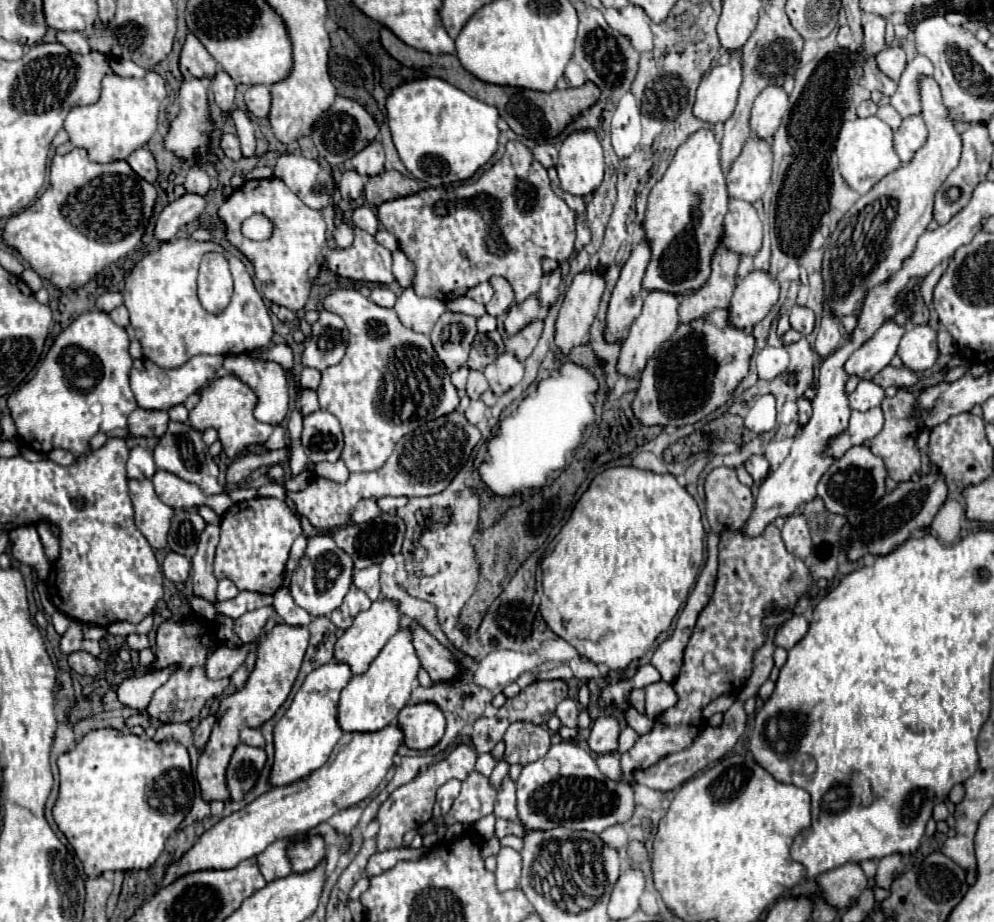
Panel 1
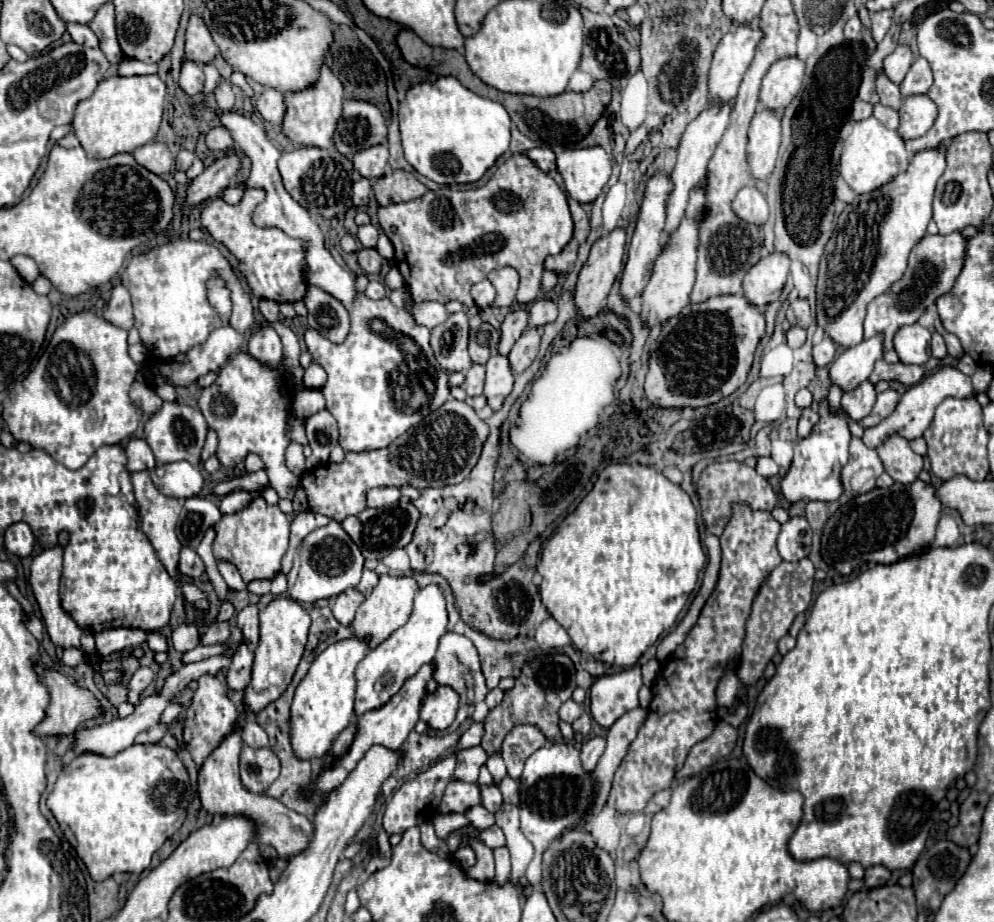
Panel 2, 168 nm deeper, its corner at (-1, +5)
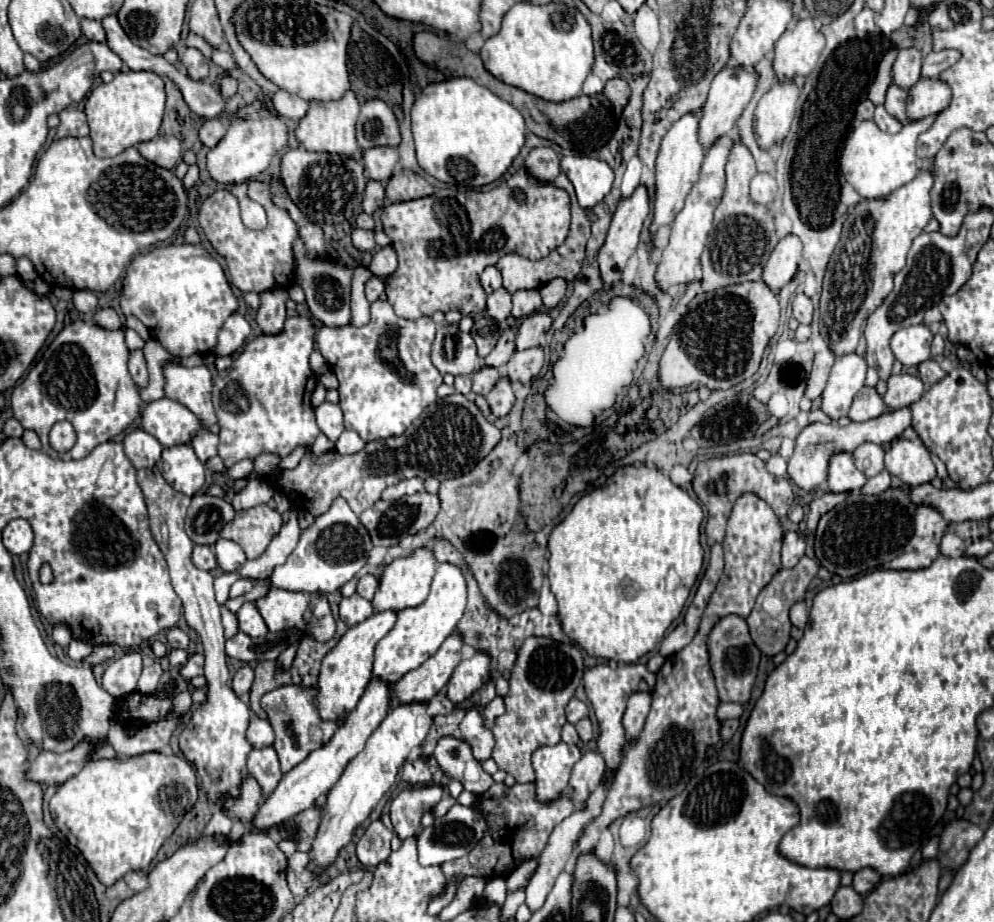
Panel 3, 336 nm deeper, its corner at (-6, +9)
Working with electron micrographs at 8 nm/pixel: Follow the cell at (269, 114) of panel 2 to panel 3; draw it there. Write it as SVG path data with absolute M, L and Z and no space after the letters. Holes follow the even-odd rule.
M279 89L279 91L271 97L271 101L273 101L275 111L277 111L281 117L291 119L291 121L303 119L305 113L307 113L307 109L309 109L309 103L307 103L305 99L297 97L297 95L291 95L291 93L283 91L283 89Z

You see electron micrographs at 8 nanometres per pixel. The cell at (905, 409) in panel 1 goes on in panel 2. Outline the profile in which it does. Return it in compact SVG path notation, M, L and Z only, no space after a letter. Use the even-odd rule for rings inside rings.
M890 435L878 449L886 473L898 483L912 483L922 471L922 457L910 449L910 443L900 435Z

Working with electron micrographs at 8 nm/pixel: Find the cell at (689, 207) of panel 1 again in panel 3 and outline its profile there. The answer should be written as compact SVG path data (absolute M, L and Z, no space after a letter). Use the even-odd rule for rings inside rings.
M733 63L725 65L715 75L715 79L711 83L709 97L707 97L705 105L703 105L701 123L699 123L699 141L705 147L711 147L717 137L727 135L727 133L733 133L735 123L741 117L741 111L745 109L745 105L751 101L757 83L759 83L759 73L753 67L739 67L739 65L733 65Z

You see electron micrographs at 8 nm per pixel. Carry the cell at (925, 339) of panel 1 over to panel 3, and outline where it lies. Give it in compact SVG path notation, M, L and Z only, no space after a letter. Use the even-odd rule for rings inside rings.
M911 325L905 329L895 331L891 337L891 351L897 361L901 361L905 367L915 367L923 361L927 361L929 349L931 349L933 333L929 331L927 325Z

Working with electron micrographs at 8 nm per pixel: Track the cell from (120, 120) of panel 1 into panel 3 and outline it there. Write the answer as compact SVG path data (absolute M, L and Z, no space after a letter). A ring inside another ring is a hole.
M119 71L111 83L101 83L91 89L85 99L85 115L89 123L89 137L97 157L115 157L127 147L151 141L159 127L165 107L163 79L149 71Z

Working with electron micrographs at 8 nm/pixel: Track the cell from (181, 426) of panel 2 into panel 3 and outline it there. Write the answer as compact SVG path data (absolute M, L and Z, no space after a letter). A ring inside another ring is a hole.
M163 397L143 409L141 425L163 447L173 447L193 439L199 429L199 419L185 405Z

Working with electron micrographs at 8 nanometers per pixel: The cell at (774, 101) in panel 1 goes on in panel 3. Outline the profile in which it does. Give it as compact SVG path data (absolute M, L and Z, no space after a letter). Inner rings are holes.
M801 17L775 43L773 69L779 79L801 79L809 75L825 47L823 33L811 17Z

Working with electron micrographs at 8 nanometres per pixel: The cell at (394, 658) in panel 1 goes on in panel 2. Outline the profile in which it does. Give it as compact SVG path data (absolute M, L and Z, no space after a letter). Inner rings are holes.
M430 585L422 591L416 593L414 599L414 609L406 625L396 629L386 641L382 641L376 649L372 649L358 665L356 669L356 703L354 703L354 713L356 717L384 707L400 687L418 673L418 669L426 663L432 663L436 655L436 647L440 637L446 633L446 601L442 597L442 591L436 585Z

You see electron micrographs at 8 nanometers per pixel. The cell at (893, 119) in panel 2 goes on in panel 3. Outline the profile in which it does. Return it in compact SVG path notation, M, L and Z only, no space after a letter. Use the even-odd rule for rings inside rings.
M879 105L879 107L875 109L875 119L873 119L873 121L875 121L877 127L879 127L881 131L885 131L885 133L897 133L897 131L901 131L901 127L903 127L895 117L891 117L891 115L885 111L883 105Z

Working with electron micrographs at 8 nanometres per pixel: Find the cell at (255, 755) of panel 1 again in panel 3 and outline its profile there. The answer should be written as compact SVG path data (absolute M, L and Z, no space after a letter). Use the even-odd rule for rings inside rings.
M273 747L253 749L247 757L247 775L259 783L259 787L263 789L263 795L267 797L283 777L275 749Z

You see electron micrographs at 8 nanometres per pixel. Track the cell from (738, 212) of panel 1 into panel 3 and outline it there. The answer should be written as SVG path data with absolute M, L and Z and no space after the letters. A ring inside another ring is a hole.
M757 173L751 181L751 199L761 205L769 205L775 199L777 181L769 173Z

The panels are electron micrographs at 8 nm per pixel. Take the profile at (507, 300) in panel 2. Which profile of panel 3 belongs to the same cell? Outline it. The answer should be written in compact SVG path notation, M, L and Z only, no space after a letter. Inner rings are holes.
M563 173L553 181L553 185L565 189L569 193L569 197L571 197L571 231L569 231L569 237L565 239L563 247L551 251L545 259L539 259L539 261L531 261L527 257L515 255L515 253L513 255L503 255L499 259L499 263L497 263L497 269L503 275L503 287L507 291L511 291L511 293L515 293L519 289L539 289L539 287L543 287L545 283L549 283L555 277L561 277L561 279L565 279L569 283L581 271L581 265L583 265L583 259L585 259L585 243L587 243L587 239L591 235L591 221L585 217L585 211L579 207L575 191L573 191L573 185Z

